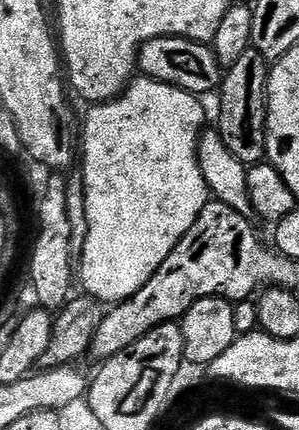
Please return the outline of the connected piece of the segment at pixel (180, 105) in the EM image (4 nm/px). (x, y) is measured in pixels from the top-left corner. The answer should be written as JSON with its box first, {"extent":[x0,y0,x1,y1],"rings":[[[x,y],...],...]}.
{"extent":[77,78,209,306],"rings":[[[135,78],[115,99],[94,105],[90,109],[91,113],[84,118],[83,140],[81,136],[81,160],[83,156],[81,175],[85,190],[85,214],[89,218],[89,234],[85,238],[85,250],[77,264],[77,276],[78,279],[79,276],[83,279],[82,291],[92,300],[98,300],[107,306],[114,306],[127,300],[133,294],[137,294],[137,290],[141,290],[141,286],[145,286],[145,282],[149,282],[149,278],[153,278],[153,274],[157,274],[161,262],[165,262],[165,258],[169,258],[169,254],[173,254],[173,246],[177,246],[177,242],[181,242],[181,238],[185,238],[185,234],[189,234],[189,230],[197,222],[201,210],[209,203],[207,183],[201,174],[201,166],[195,160],[195,146],[205,128],[203,104],[199,100],[202,99],[196,93],[186,92],[177,86],[169,86],[165,82],[146,78]]]}

